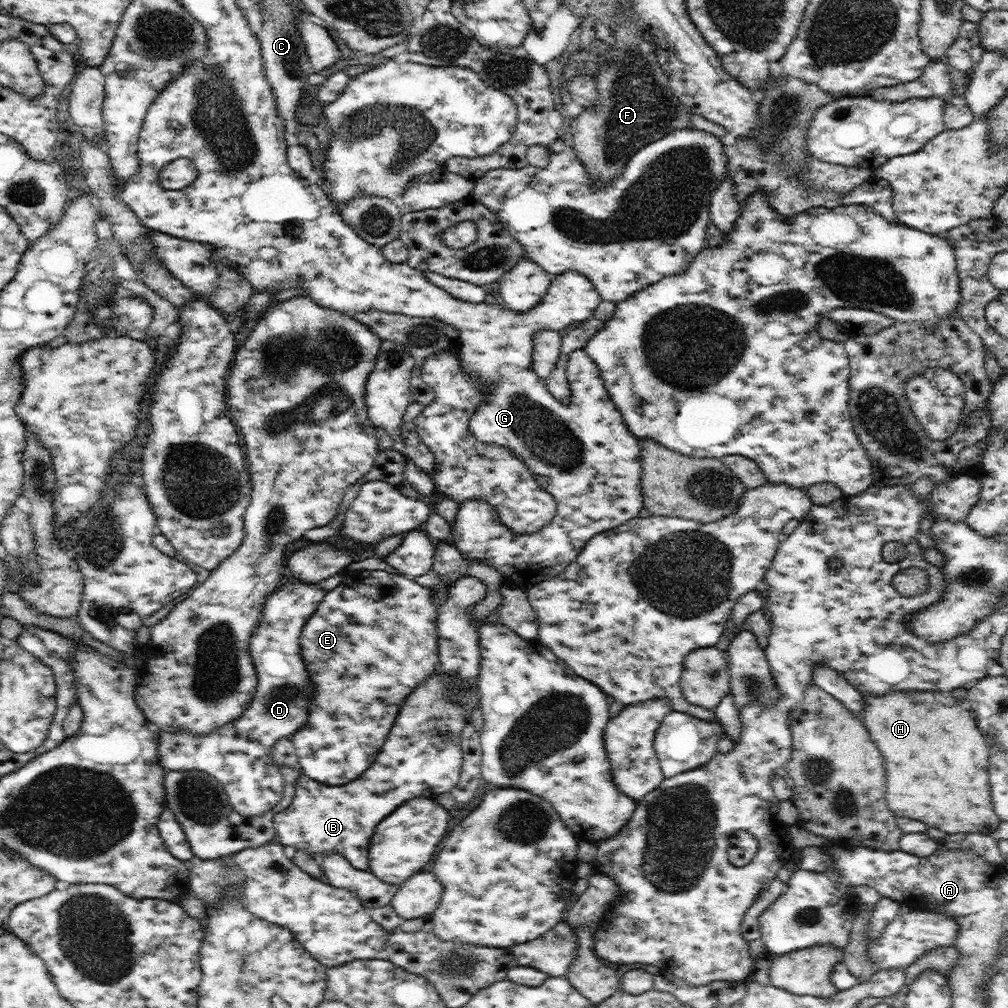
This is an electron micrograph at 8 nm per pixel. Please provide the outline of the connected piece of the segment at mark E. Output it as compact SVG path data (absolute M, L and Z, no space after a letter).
M358 570L354 572L347 572L345 577L342 579L342 582L338 584L333 590L330 590L325 596L314 615L306 622L304 629L302 630L302 634L300 636L300 645L302 646L302 657L304 660L304 664L306 664L306 670L310 673L310 681L314 683L314 694L312 694L312 698L310 698L310 704L308 704L308 721L306 725L303 725L302 729L299 729L298 732L294 732L292 734L291 739L294 746L297 748L296 752L299 758L299 762L302 767L302 772L309 776L311 779L317 780L325 785L330 786L342 786L343 784L348 784L353 780L356 780L363 772L366 772L366 769L374 764L376 757L378 756L378 752L382 748L384 741L386 741L386 737L390 734L390 730L394 727L396 718L398 717L398 712L400 712L400 708L404 704L404 700L410 696L411 692L414 692L416 688L418 688L418 684L422 684L422 682L426 682L434 672L436 672L436 668L439 667L439 649L438 649L438 635L437 635L437 604L434 603L433 594L430 589L427 587L421 586L418 582L414 581L411 577L407 577L404 575L388 573L386 571L369 571L369 570Z

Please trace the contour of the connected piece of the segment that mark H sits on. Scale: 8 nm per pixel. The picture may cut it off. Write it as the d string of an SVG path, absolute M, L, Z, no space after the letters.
M890 692L890 696L880 696L880 698L868 698L866 700L866 706L864 706L863 722L872 740L876 742L878 750L882 752L884 756L884 764L886 764L886 792L884 794L886 804L890 808L890 812L894 813L895 818L908 817L914 820L920 820L928 826L934 826L934 828L940 828L942 832L946 834L954 834L954 832L966 832L966 834L972 834L972 832L978 832L980 834L991 835L994 831L998 830L998 826L1001 823L1000 817L995 813L992 804L992 798L990 798L990 782L988 782L989 774L989 760L992 752L989 748L988 738L986 734L979 730L977 720L967 703L960 702L956 698L944 698L942 694L938 692Z

